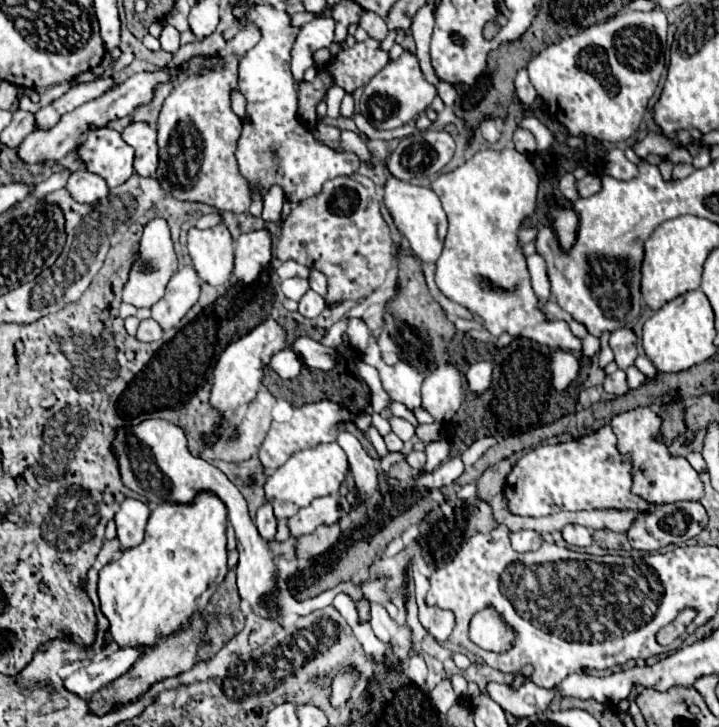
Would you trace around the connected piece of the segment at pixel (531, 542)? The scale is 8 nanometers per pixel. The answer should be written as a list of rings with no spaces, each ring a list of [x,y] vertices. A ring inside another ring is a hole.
[[[520,530],[516,534],[510,534],[510,542],[512,542],[512,548],[516,552],[530,552],[530,550],[540,548],[542,536],[536,534],[534,530]]]

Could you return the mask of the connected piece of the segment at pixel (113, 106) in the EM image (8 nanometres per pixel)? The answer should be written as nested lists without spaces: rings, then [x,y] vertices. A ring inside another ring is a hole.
[[[158,68],[154,72],[142,72],[142,74],[130,76],[118,88],[106,92],[104,96],[100,96],[92,102],[86,102],[84,106],[78,106],[76,110],[72,110],[68,114],[64,114],[52,130],[34,130],[32,134],[28,134],[24,138],[24,142],[18,146],[18,158],[24,164],[46,164],[46,162],[60,160],[62,156],[66,156],[68,152],[72,152],[76,148],[76,138],[80,138],[80,134],[84,134],[84,130],[88,130],[88,126],[106,126],[110,120],[128,116],[134,112],[134,108],[142,106],[144,102],[150,102],[156,84],[166,82],[172,76],[172,72],[174,70],[170,70],[170,68]]]

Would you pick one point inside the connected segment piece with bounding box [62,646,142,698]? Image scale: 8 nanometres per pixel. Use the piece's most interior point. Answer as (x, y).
(105, 667)

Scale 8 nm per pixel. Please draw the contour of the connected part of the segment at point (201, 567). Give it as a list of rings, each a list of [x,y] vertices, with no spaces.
[[[198,494],[192,504],[160,504],[152,510],[144,542],[124,550],[120,558],[106,564],[98,574],[100,610],[108,618],[110,628],[104,642],[114,642],[118,648],[154,648],[162,638],[186,630],[194,614],[200,614],[210,596],[226,576],[226,510],[214,494]]]

